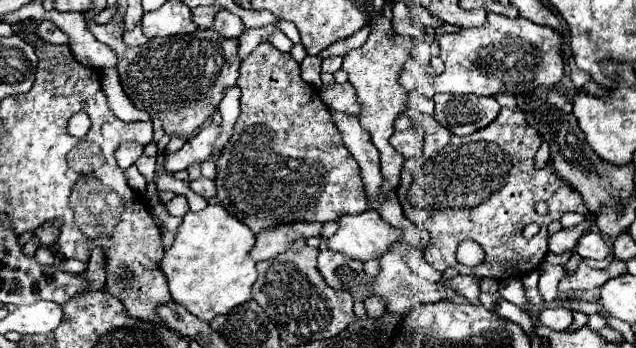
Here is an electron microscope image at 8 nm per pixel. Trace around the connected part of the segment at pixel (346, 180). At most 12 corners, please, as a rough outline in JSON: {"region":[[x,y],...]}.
{"region":[[260,43],[218,167],[252,233],[368,209],[300,65]]}

